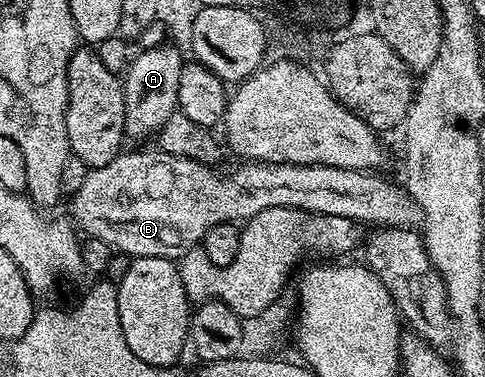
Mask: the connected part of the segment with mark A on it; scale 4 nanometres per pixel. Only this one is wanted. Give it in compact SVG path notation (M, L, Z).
M173 45L143 48L129 63L124 84L124 133L129 140L155 136L166 117L177 111L178 77L182 77L185 60Z

